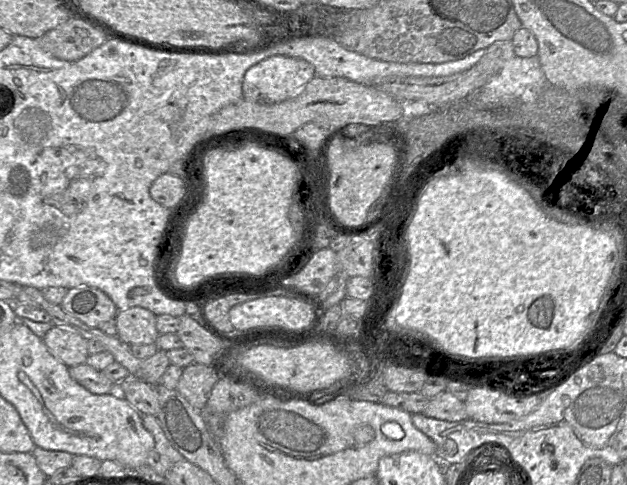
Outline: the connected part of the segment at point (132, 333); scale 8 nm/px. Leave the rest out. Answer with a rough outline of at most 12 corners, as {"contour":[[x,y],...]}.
{"contour":[[118,310],[117,336],[129,345],[156,343],[156,315]]}

